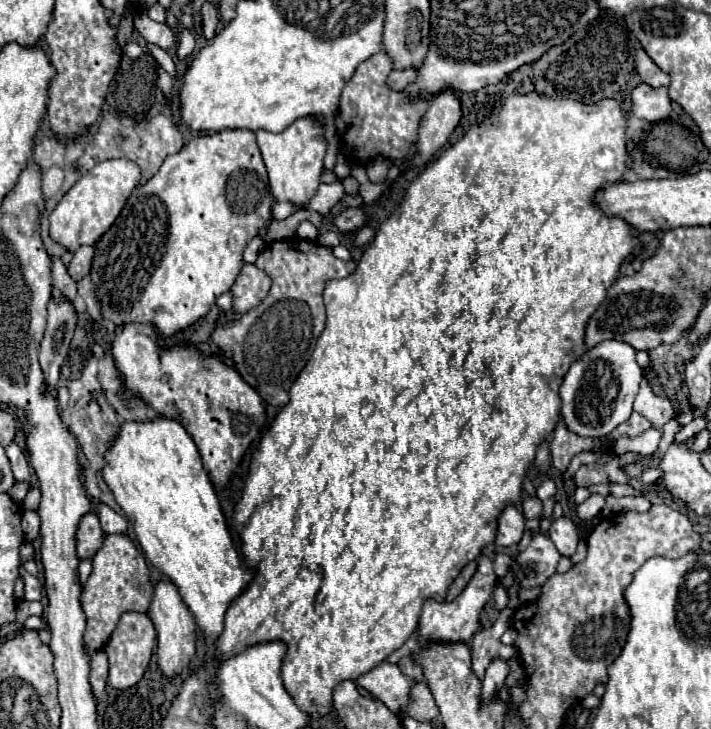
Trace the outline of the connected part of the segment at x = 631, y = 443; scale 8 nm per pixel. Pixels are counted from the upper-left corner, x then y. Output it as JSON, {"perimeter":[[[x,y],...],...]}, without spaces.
{"perimeter":[[[650,427],[650,429],[648,429],[642,437],[638,437],[638,439],[618,439],[616,445],[614,445],[614,451],[616,451],[618,455],[628,453],[628,451],[636,451],[636,453],[642,453],[642,455],[650,455],[650,453],[656,451],[660,437],[662,437],[662,429]]]}

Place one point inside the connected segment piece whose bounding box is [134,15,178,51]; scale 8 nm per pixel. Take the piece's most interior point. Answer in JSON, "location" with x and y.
{"location":[159,33]}

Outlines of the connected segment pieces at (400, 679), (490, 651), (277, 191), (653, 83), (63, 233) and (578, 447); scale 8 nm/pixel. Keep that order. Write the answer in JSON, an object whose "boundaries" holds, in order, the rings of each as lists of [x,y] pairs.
{"boundaries":[[[[380,663],[358,679],[358,685],[378,697],[392,713],[406,713],[410,703],[412,679],[406,679],[392,663]]],[[[504,609],[500,611],[500,619],[498,623],[494,623],[490,629],[482,629],[480,633],[476,633],[472,637],[472,643],[470,643],[470,649],[472,649],[472,667],[476,671],[478,677],[484,675],[488,663],[496,657],[502,657],[502,659],[510,659],[514,655],[514,647],[508,647],[500,641],[502,633],[510,627],[510,619],[512,619],[514,611],[512,609]]],[[[308,117],[294,121],[282,133],[270,133],[264,129],[256,131],[256,141],[270,177],[270,191],[276,201],[288,201],[296,209],[308,207],[310,199],[318,191],[320,175],[324,171],[322,159],[326,155],[326,141],[322,133],[324,133],[324,127],[318,123],[312,123],[312,119]]],[[[636,49],[634,67],[646,85],[650,85],[650,87],[668,87],[670,85],[670,77],[660,71],[660,67],[648,57],[648,53],[644,49]]],[[[108,159],[98,163],[80,181],[76,181],[76,185],[50,213],[50,237],[70,253],[82,245],[94,245],[112,227],[138,181],[138,165],[130,163],[130,159]]],[[[560,421],[550,437],[550,453],[552,453],[552,465],[561,473],[565,472],[576,453],[592,451],[594,439],[582,439],[578,435],[570,435],[566,431],[564,423]]]]}

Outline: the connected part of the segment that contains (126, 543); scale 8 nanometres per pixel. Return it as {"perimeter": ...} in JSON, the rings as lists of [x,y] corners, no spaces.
{"perimeter":[[[124,533],[106,535],[102,547],[94,555],[92,573],[86,585],[82,587],[82,595],[80,595],[80,603],[88,621],[84,633],[86,649],[88,651],[104,649],[120,615],[124,611],[146,613],[150,599],[152,599],[152,583],[150,583],[150,571],[144,555],[138,551],[138,547],[132,543],[128,535]]]}

